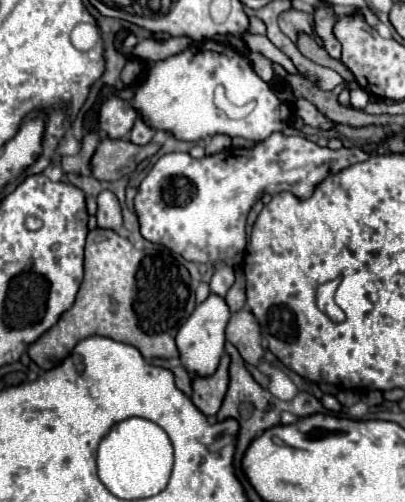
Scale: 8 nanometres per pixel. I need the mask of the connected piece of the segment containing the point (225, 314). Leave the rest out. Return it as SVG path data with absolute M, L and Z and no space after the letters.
M209 294L207 300L195 308L195 312L189 316L189 320L183 324L183 328L177 332L177 338L175 338L177 348L179 348L185 368L191 374L209 376L215 372L215 368L219 366L221 354L223 354L223 348L225 348L225 326L229 322L229 318L231 318L231 312L229 312L223 296Z

